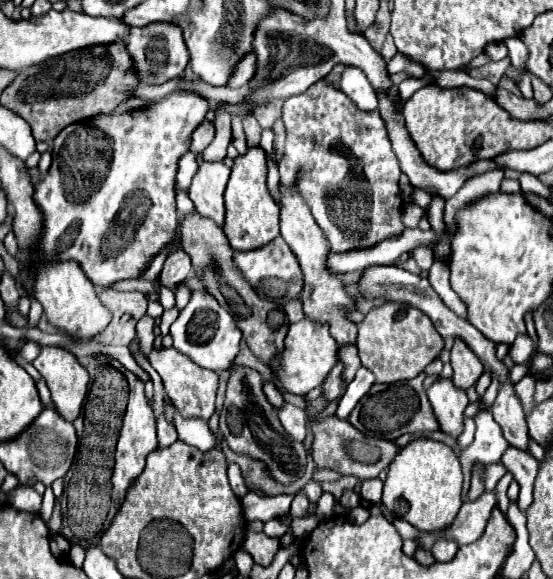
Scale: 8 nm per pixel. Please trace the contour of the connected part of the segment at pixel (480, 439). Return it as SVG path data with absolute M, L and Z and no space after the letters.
M480 408L474 416L474 422L476 422L474 442L464 452L460 452L460 464L462 464L464 478L466 474L472 474L472 466L476 462L482 462L482 464L500 462L504 448L508 448L508 442L502 436L498 422L494 420L488 408Z

